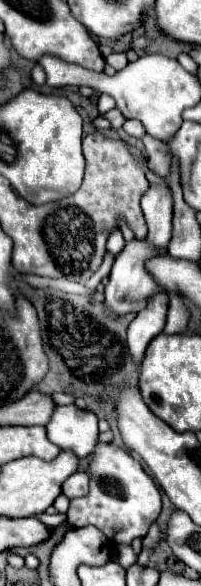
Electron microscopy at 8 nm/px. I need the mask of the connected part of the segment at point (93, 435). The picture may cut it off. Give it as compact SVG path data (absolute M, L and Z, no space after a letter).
M74 404L56 406L46 424L46 434L52 444L86 458L98 440L98 418L94 412L80 410Z

